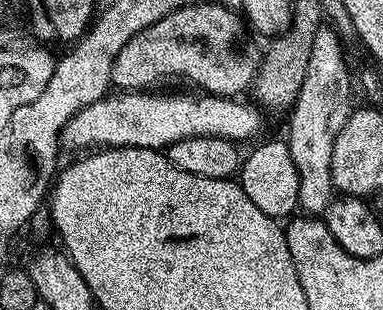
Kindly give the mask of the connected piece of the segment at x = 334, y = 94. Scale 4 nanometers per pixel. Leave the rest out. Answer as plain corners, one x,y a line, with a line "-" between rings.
320,26
313,34
313,50
309,50
309,66
305,66
305,82
301,82
298,98
289,109
291,117
287,120
285,139
289,146
291,161
295,167
295,178
299,181
297,194
298,207
307,214
322,214
333,199
333,185
331,183
331,158
333,156
333,142
341,126
351,117
351,84
353,88
353,74
347,70
347,60
343,57
344,41
338,32
331,26

